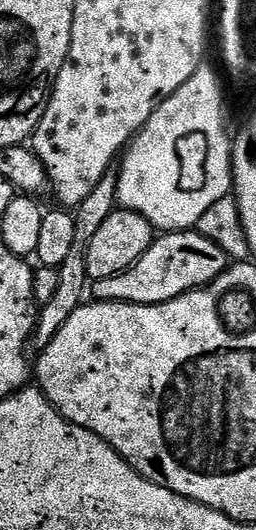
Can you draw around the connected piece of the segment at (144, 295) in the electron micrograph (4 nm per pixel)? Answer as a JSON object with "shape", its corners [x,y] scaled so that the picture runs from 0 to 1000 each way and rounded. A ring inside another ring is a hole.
{"shape":[[[703,434],[695,438],[652,438],[609,447],[559,481],[496,509],[473,511],[457,521],[422,525],[379,525],[363,532],[363,562],[379,570],[516,570],[555,577],[609,577],[633,570],[656,570],[734,555],[746,547],[773,547],[797,540],[820,540],[848,526],[883,519],[895,509],[887,479],[871,474],[871,457],[840,457],[777,442],[773,434]]]}

